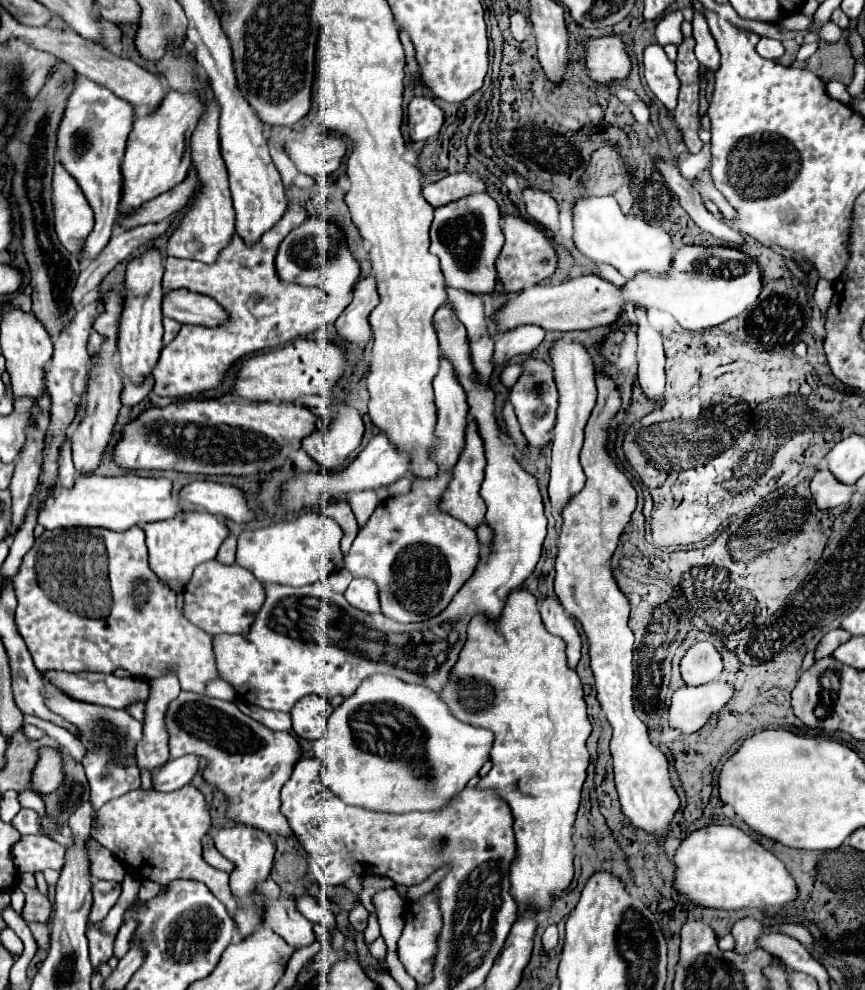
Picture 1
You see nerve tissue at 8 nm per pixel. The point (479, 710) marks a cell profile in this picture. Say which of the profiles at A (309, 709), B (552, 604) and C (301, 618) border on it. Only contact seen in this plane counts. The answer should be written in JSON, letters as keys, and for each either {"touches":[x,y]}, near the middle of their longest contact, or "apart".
{"A":"apart","B":{"touches":[555,635]},"C":{"touches":[466,630]}}

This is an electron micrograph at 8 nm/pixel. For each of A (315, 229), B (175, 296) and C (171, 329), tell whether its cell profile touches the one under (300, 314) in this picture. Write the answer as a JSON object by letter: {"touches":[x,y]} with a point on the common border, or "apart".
{"A":{"touches":[291,281]},"B":{"touches":[208,297]},"C":{"touches":[174,336]}}

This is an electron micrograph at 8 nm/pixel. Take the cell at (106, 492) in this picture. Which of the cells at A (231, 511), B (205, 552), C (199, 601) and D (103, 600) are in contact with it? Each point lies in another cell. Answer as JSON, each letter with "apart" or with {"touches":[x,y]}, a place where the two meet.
{"A":{"touches":[181,502]},"B":{"touches":[165,519]},"C":"apart","D":{"touches":[92,526]}}

